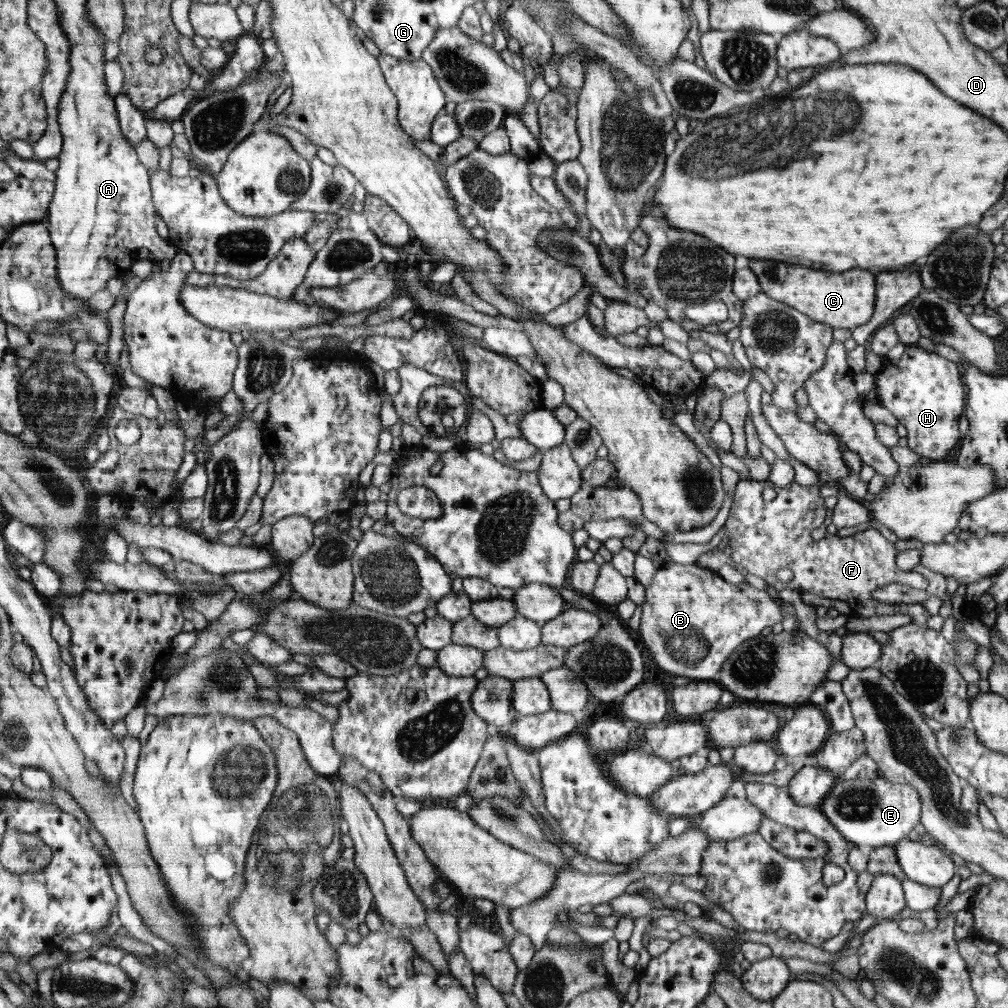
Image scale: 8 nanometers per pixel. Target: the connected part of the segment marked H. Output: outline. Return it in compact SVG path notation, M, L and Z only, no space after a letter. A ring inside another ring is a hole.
M905 345L900 360L896 364L891 361L891 364L884 370L881 369L874 378L878 388L878 402L905 427L908 448L934 462L952 459L950 452L960 445L963 438L958 429L958 418L965 412L967 399L967 388L962 381L962 366L918 345Z

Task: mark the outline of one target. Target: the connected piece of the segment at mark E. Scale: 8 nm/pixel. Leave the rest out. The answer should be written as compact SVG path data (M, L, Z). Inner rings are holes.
M881 776L873 780L844 780L839 777L819 809L840 831L844 840L867 850L894 846L898 841L906 839L914 826L920 824L922 804L918 792L908 784L893 784Z

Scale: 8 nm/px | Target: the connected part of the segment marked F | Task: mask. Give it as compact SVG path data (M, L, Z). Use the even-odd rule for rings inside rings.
M740 480L730 516L722 527L728 531L731 540L731 561L774 586L777 592L782 589L800 590L822 598L841 600L850 605L855 616L870 618L903 614L908 622L926 623L931 615L922 603L888 604L874 600L872 592L888 584L905 584L916 589L927 589L929 585L920 574L912 570L903 572L896 567L899 551L878 530L871 529L845 538L829 534L822 540L812 538L812 531L826 522L827 507L819 490L820 484L804 487L794 481L788 486L774 486L768 480ZM767 486L776 492L772 502L766 502L762 497ZM779 570L791 570L794 578L788 582L778 580L776 574Z

